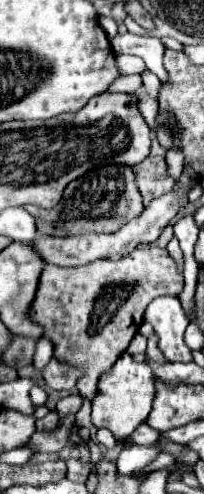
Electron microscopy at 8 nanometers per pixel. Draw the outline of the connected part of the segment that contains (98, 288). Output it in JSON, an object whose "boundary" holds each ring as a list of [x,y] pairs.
{"boundary":[[[157,246],[135,248],[125,258],[103,258],[75,268],[45,264],[37,294],[29,306],[29,318],[43,326],[43,336],[53,342],[53,358],[83,372],[77,390],[81,396],[93,398],[97,378],[113,366],[137,334],[145,306],[159,296],[177,296],[183,284],[177,262],[167,248]]]}

